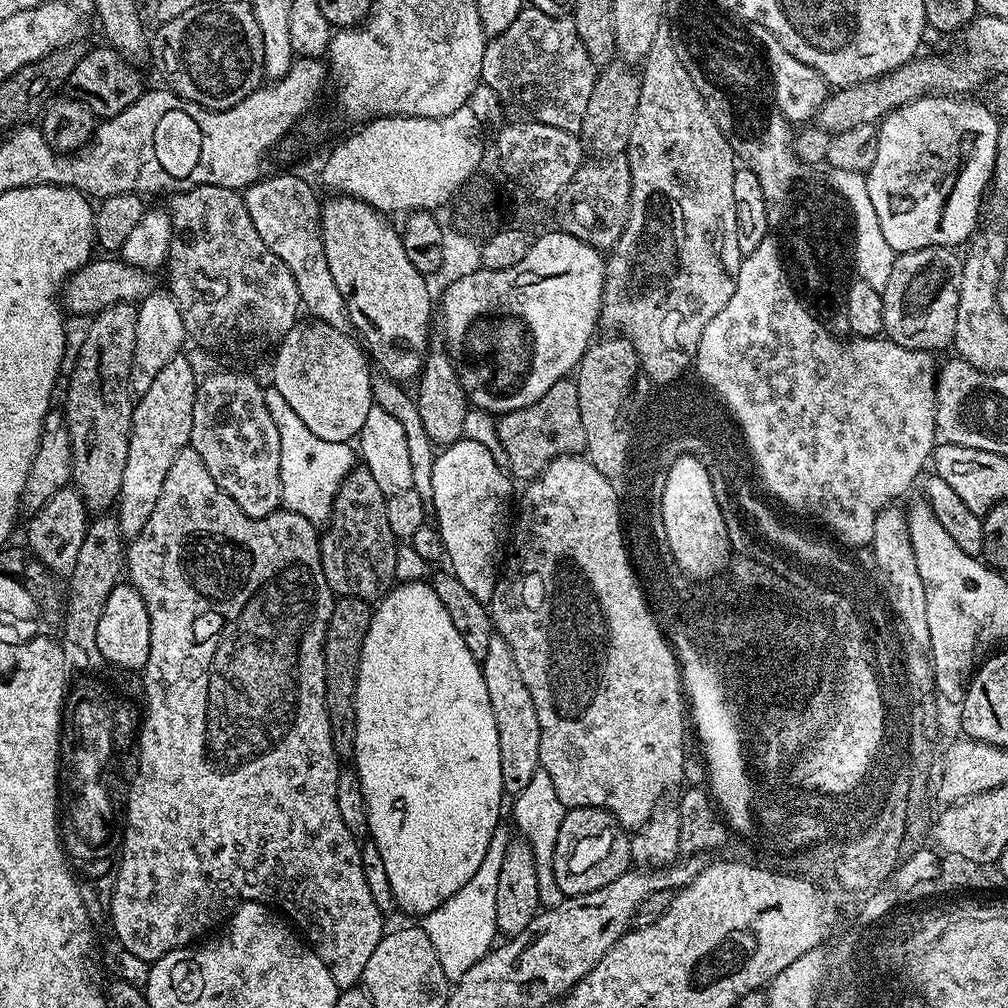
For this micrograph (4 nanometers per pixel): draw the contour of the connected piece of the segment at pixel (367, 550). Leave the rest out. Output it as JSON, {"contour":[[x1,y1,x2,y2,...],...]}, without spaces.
{"contour":[[353,467,341,482,332,503,332,517,319,533,322,574,326,574,326,582,337,597,376,602,397,583,398,541,386,519,387,501,388,497,378,490,378,482,374,482,374,474,368,468]]}

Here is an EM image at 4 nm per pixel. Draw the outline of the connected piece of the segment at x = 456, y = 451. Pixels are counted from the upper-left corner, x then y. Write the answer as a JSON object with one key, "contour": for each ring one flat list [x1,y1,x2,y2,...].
{"contour":[[462,438,458,442,447,445,447,447,445,447,443,451,441,451,439,455,435,457,433,462,433,498,430,506,431,509,434,508,436,510,436,520,434,519,434,524,435,527,439,528,440,537,444,543,446,564,449,564,449,566,452,567,449,568,451,575,456,576,458,578,458,582,462,582,462,586,466,586,466,590,470,590,470,594,474,594,474,598,478,598,479,600,483,600,485,602,491,601,494,590,496,589,496,582,500,579,500,574,502,571,502,556,500,560,499,552,500,543,502,543,503,540,505,543,506,537,510,532,510,516,508,520,508,499,510,499,512,496,511,483,513,484,513,481,510,479,509,473,505,471,503,467,500,467,494,454,488,450,486,446,482,446,481,442]]}

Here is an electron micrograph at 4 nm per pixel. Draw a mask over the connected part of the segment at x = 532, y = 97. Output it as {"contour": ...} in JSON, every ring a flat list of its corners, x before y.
{"contour":[[525,6,502,34,485,43,480,78,485,89,488,87,508,104,517,104,524,111,521,113,531,119,546,126,558,126,558,130,579,133,597,75,598,66,586,54,571,15,551,16]]}

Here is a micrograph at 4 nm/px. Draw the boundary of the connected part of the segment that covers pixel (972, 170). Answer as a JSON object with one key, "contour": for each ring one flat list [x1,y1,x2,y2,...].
{"contour":[[927,96,918,98,901,108,895,108,889,116,885,116,883,120,879,121,874,162,868,167,866,173,868,190,870,202,874,204,874,214,878,214,878,226,882,226,882,238,886,238,886,242,890,242,890,246,897,254,923,248,957,246,956,244,962,243,964,239,965,243,977,231,976,219,980,216,980,203,983,200,985,203,986,193,990,188,990,150,994,150,998,146,998,130,1001,125,1001,121,996,120,997,113,993,112,988,108,983,108,980,104,967,104,964,98,956,96]]}

